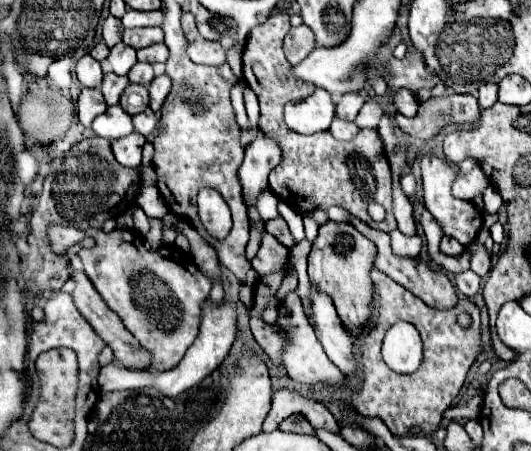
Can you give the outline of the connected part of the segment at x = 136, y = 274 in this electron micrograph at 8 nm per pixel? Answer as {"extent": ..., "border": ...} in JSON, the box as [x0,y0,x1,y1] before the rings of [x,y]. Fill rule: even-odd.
{"extent":[78,230,212,372],"border":[[[98,230],[94,240],[96,246],[82,248],[78,252],[86,276],[134,338],[152,352],[152,370],[164,372],[174,368],[198,336],[200,304],[208,298],[212,282],[198,270],[188,254],[172,246],[146,250],[140,240],[134,244],[126,242],[122,238],[122,230],[108,234]],[[164,252],[168,256],[162,256]]]}

